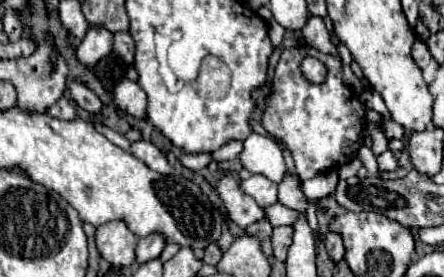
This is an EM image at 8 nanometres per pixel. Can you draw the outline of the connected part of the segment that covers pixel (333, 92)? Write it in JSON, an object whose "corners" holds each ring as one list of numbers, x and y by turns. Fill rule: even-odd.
{"corners":[[296,46,280,54,272,78,272,92,264,98,262,126,290,150,300,180,314,178,320,172,350,162,362,146,364,122,366,108,344,84,338,58,326,56,312,46],[304,56,314,56,328,68,328,76,322,84,310,84,302,76,300,62]]}

